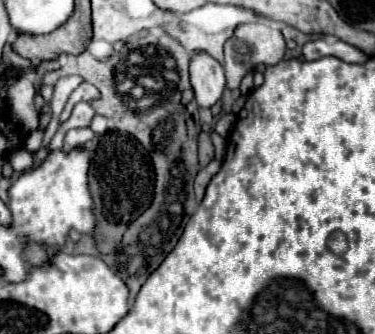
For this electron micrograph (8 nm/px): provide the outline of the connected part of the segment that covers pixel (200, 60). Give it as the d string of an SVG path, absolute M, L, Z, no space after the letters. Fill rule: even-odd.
M196 52L190 60L190 84L198 106L210 108L220 100L226 88L224 68L210 54Z

